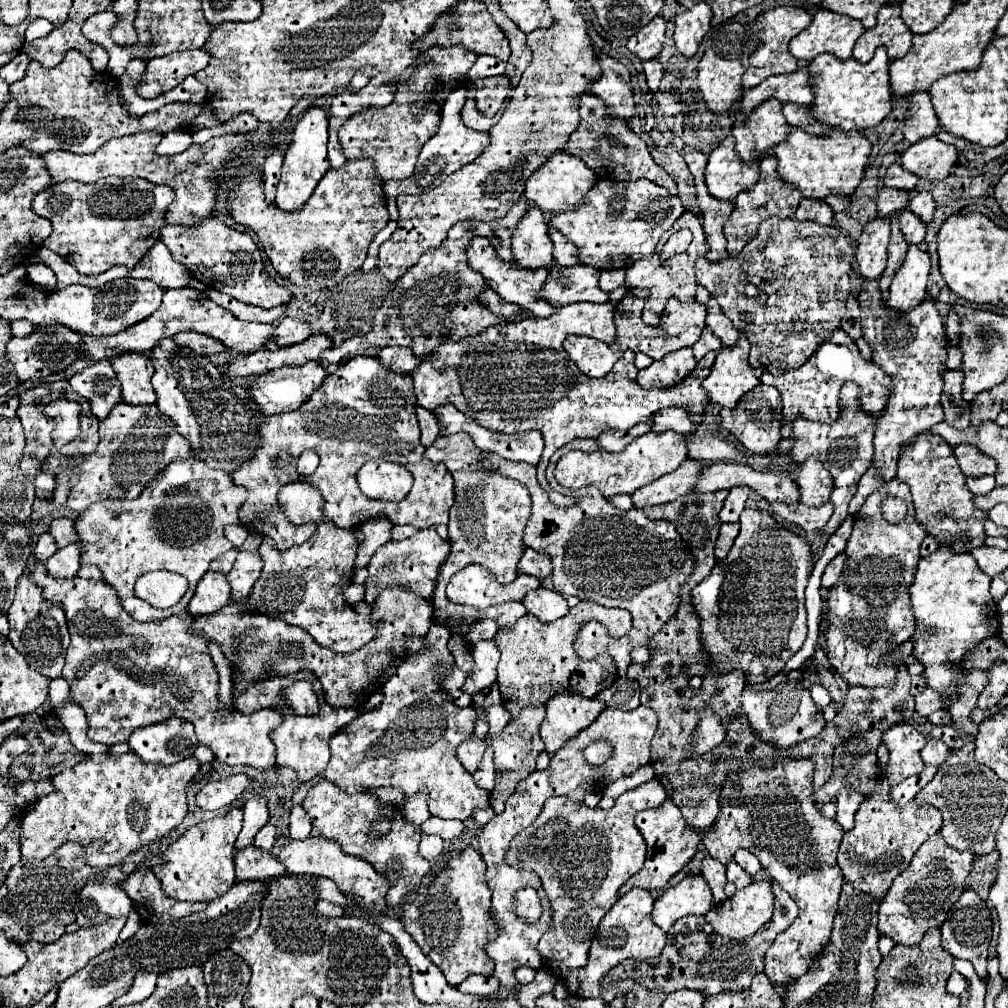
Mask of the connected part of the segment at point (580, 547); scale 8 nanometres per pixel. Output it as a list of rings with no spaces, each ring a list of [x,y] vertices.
[[[493,458],[485,462],[485,468],[497,470],[501,476],[515,478],[521,482],[533,500],[531,516],[525,526],[523,542],[525,546],[549,554],[553,564],[553,588],[567,596],[577,596],[579,600],[591,600],[601,606],[609,608],[625,608],[633,616],[633,628],[627,636],[619,640],[609,640],[607,654],[615,660],[615,666],[621,676],[627,674],[627,666],[631,664],[631,650],[635,646],[645,646],[655,632],[677,612],[679,606],[679,586],[687,580],[687,576],[693,570],[693,560],[687,558],[681,536],[677,534],[675,526],[665,520],[649,520],[643,510],[631,508],[631,510],[619,510],[615,508],[597,486],[589,486],[585,498],[577,498],[577,504],[571,508],[559,508],[549,502],[547,492],[537,482],[537,466],[529,466],[525,462],[509,462],[505,458]]]

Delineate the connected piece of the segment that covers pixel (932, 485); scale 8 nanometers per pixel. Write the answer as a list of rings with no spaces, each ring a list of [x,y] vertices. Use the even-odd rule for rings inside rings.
[[[927,432],[919,434],[899,458],[897,478],[909,484],[915,518],[925,526],[931,538],[949,546],[955,554],[985,546],[985,520],[989,516],[985,510],[977,510],[973,494],[967,488],[967,476],[959,470],[953,448],[941,436],[931,436]]]

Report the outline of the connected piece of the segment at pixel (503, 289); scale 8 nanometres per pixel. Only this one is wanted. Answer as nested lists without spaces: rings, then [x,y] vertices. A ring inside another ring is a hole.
[[[475,238],[471,242],[471,246],[467,248],[467,262],[473,270],[481,272],[483,278],[489,282],[489,286],[501,294],[501,298],[505,298],[507,302],[513,302],[513,304],[519,304],[523,306],[525,310],[529,310],[533,316],[537,318],[547,318],[549,314],[555,314],[561,306],[549,306],[549,302],[537,302],[537,290],[541,290],[541,286],[545,284],[545,274],[547,270],[527,270],[527,268],[521,268],[521,266],[509,266],[505,264],[497,252],[493,250],[491,242],[487,238]]]

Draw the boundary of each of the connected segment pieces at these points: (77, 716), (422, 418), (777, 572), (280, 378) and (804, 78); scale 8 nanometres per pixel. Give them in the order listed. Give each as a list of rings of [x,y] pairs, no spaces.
[[[63,676],[51,680],[51,708],[57,714],[59,722],[63,722],[63,726],[67,728],[67,732],[71,736],[71,742],[77,750],[81,750],[89,756],[109,752],[109,746],[97,744],[97,742],[87,738],[85,712],[81,710],[81,706],[77,706],[69,700],[69,684],[65,682]]]
[[[417,406],[417,418],[419,418],[419,426],[421,426],[421,444],[427,448],[439,436],[439,424],[437,424],[437,418],[433,416],[433,412],[429,412],[421,406]]]
[[[747,508],[739,522],[741,530],[727,558],[719,560],[691,594],[695,612],[701,616],[703,644],[717,670],[739,668],[745,676],[759,676],[747,678],[749,684],[757,684],[779,674],[805,642],[803,592],[813,570],[813,552],[805,538],[791,536],[769,512]]]
[[[317,360],[301,364],[301,366],[285,366],[281,370],[273,370],[269,374],[257,376],[255,380],[251,380],[251,396],[253,400],[261,406],[263,414],[271,416],[271,414],[279,414],[279,412],[291,412],[297,410],[301,404],[305,404],[311,394],[323,386],[325,378],[329,376],[327,368],[323,368]]]
[[[799,66],[795,72],[769,76],[759,86],[745,90],[743,110],[749,112],[767,98],[777,98],[783,104],[795,102],[795,104],[807,104],[809,106],[813,102],[813,86],[809,82],[809,68]]]

